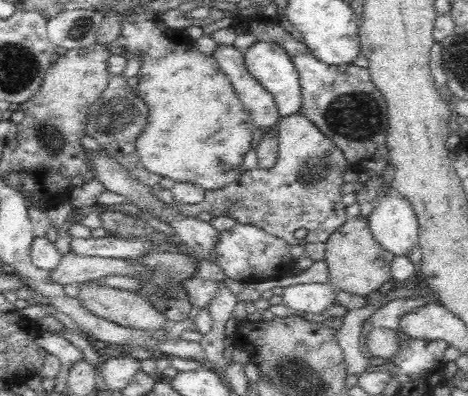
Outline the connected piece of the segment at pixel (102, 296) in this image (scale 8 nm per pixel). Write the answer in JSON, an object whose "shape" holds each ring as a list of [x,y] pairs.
{"shape":[[[101,280],[78,283],[77,298],[89,312],[98,317],[113,321],[122,327],[135,327],[161,334],[169,327],[167,319],[146,298],[126,289],[116,289]]]}

